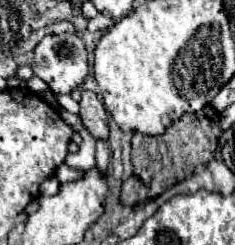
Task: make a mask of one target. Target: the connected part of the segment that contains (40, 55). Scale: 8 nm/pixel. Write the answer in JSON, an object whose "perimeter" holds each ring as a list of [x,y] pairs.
{"perimeter":[[[74,33],[48,35],[34,49],[32,69],[52,93],[70,93],[88,75],[84,43]]]}

